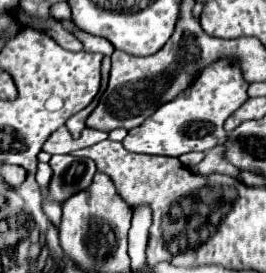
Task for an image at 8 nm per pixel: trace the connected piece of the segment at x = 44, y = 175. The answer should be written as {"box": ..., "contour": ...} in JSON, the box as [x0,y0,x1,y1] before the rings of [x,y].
{"box":[36,163,52,189],"contour":[[[38,163],[36,181],[38,181],[38,185],[40,185],[42,189],[46,189],[46,185],[48,185],[48,181],[50,181],[50,177],[52,177],[52,169],[50,169],[50,165],[48,165],[48,163]]]}

